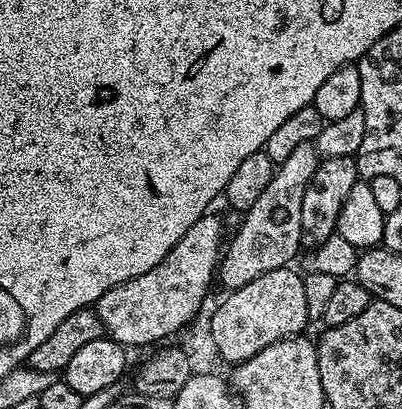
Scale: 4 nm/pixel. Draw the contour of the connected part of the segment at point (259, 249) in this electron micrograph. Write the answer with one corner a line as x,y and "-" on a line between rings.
309,143
297,146
297,150
293,150
293,154
289,154
289,158
274,169
271,181
260,190
259,197
244,214
235,237
232,240
230,237
222,253
217,280
224,284
224,289
240,288
261,274
269,274
269,270
288,267
291,259
300,255
299,243
302,245
305,240
301,230
301,202
320,161
319,151
314,143

